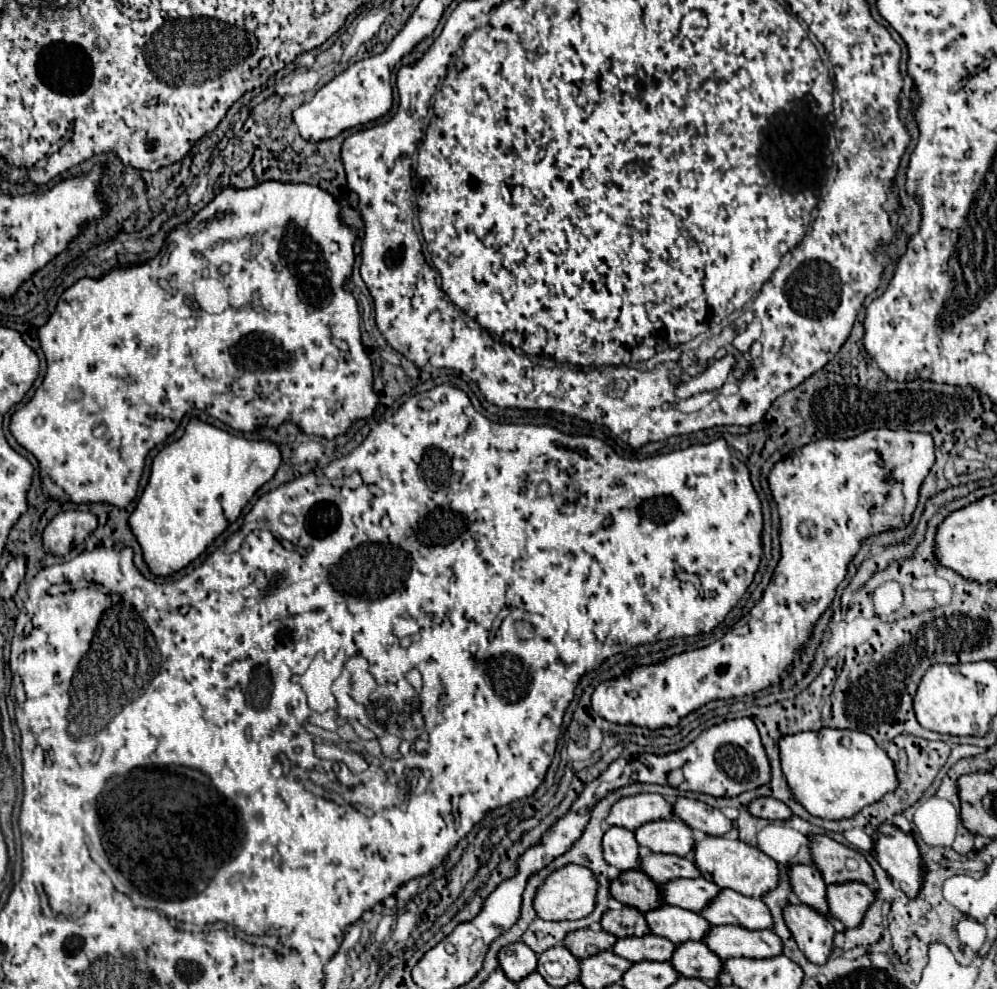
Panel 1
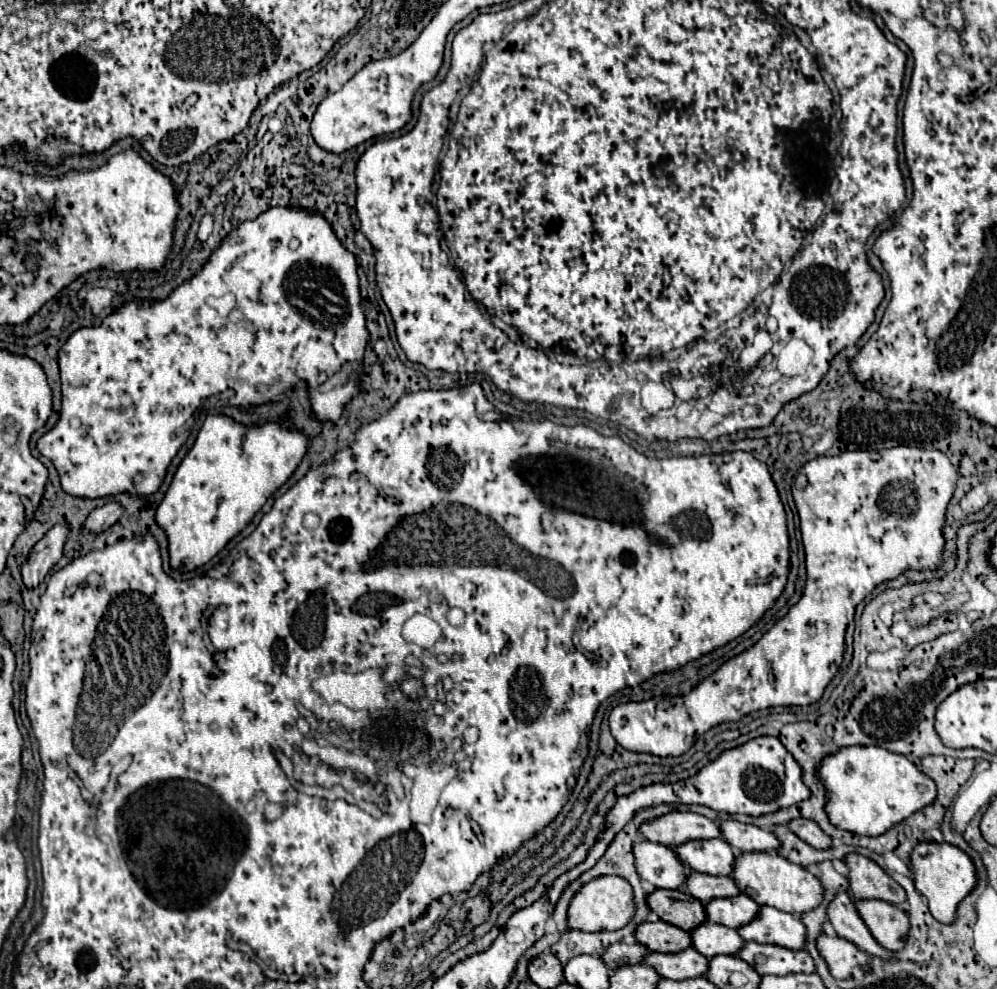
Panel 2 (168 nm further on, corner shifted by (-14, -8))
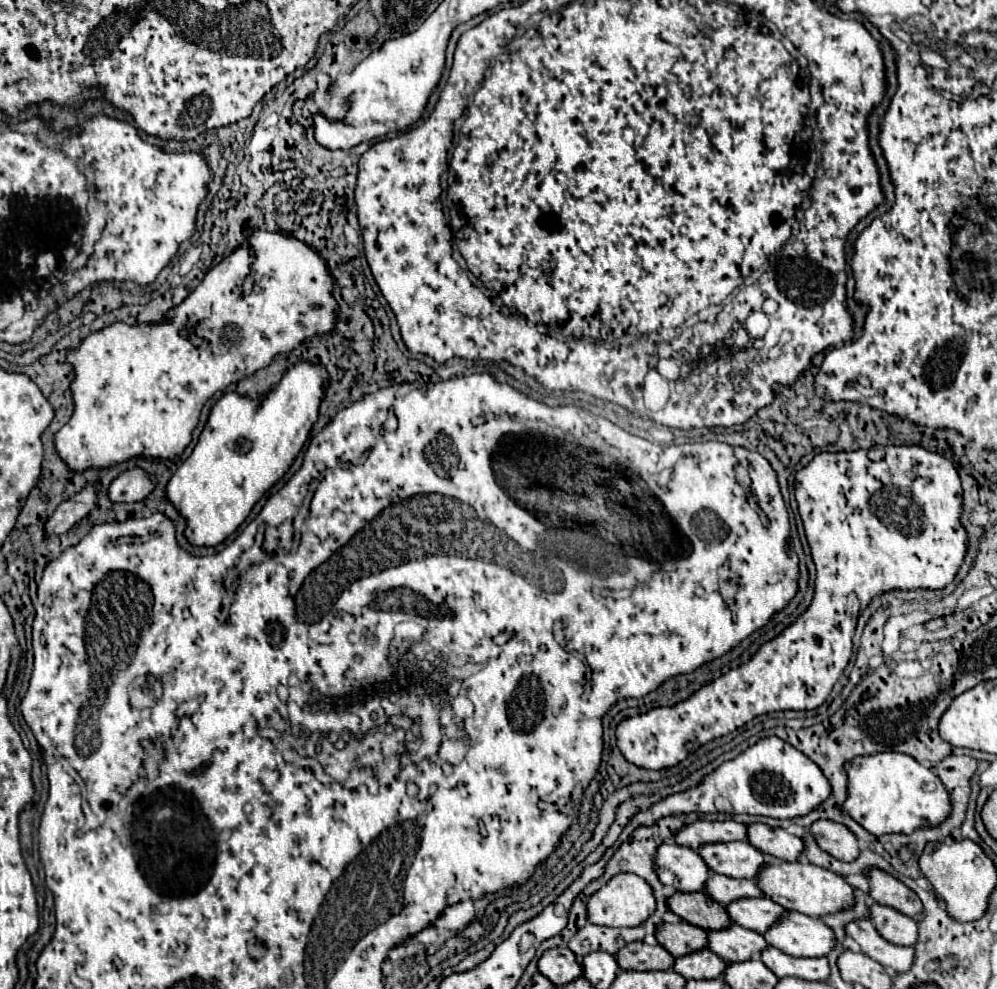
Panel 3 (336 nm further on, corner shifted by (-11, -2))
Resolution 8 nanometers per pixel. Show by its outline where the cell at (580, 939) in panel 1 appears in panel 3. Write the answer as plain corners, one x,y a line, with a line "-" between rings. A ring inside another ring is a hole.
643,941
625,945
615,957
621,969
635,971
667,971
675,961
675,957
661,945
647,945

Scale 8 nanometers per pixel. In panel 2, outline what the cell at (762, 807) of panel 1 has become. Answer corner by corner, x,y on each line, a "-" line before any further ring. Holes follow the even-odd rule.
792,819
792,821
786,823
786,827
794,835
798,835
802,841
810,843
816,849
828,849
830,847
830,837
824,835
822,829
814,821
810,821
810,819

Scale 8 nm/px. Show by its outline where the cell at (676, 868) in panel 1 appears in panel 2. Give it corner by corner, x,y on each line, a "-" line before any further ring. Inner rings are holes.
692,871
688,875
688,883
684,889
688,895
692,895
694,899
698,899
702,903
716,899
716,897
734,897
740,893
740,889
732,881
732,877
704,875
704,873
696,873
696,871

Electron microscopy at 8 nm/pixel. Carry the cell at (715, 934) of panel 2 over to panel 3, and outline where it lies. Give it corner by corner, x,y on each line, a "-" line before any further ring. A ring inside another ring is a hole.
737,923
723,931
709,931
709,949
731,963
759,957
767,947
769,943
761,937
761,933
745,929

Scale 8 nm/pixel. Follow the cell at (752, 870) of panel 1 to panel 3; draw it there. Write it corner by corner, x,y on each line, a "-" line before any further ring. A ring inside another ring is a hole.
783,861
781,865
767,865
759,871
757,883
761,891
769,895
769,899
783,905
787,911
799,911
809,917
825,917
841,909
851,909
855,905
855,889
841,875
811,863

